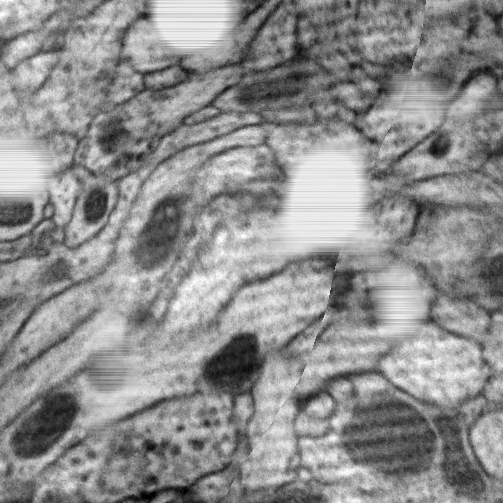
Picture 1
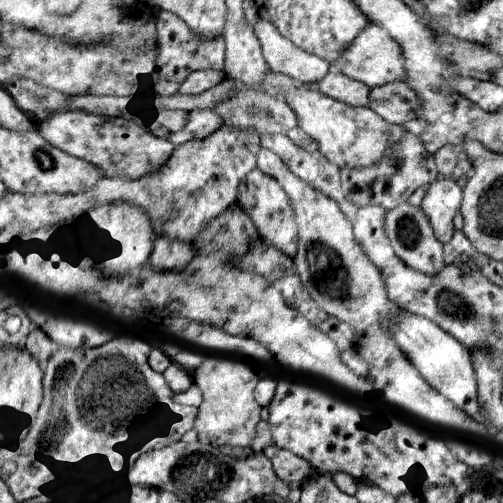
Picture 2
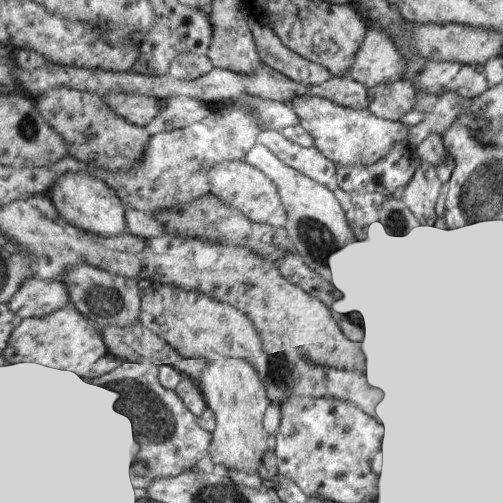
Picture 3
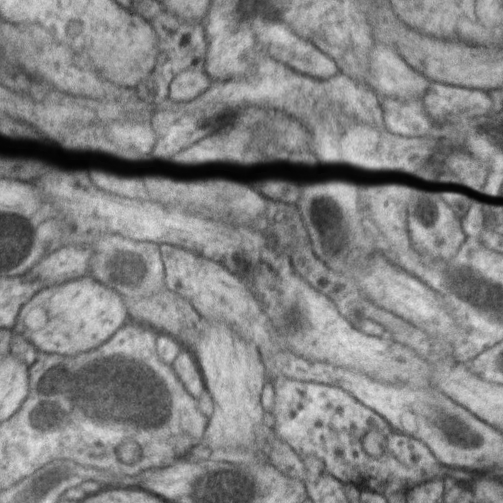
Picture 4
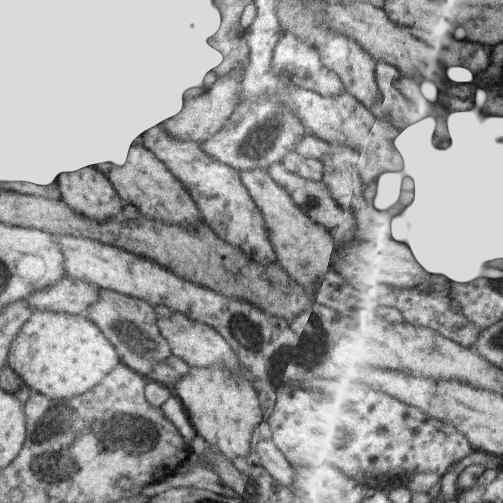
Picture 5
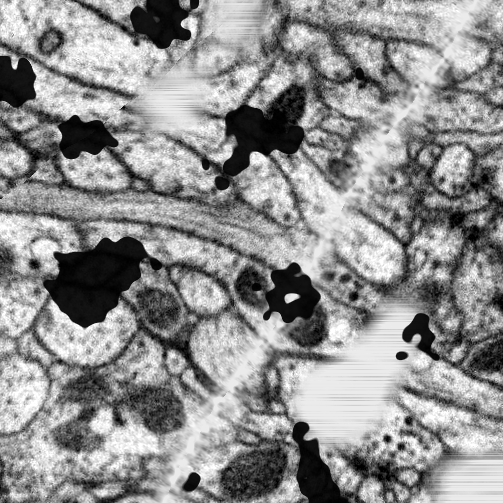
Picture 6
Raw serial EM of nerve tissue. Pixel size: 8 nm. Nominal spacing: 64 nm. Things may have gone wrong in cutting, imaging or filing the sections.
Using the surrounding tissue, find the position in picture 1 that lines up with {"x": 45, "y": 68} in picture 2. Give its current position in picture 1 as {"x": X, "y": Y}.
{"x": 431, "y": 58}

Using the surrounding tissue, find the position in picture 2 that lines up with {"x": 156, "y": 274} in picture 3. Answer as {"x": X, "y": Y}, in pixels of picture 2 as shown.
{"x": 168, "y": 311}

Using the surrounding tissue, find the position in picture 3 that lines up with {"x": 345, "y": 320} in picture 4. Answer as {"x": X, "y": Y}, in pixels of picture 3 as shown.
{"x": 337, "y": 325}

